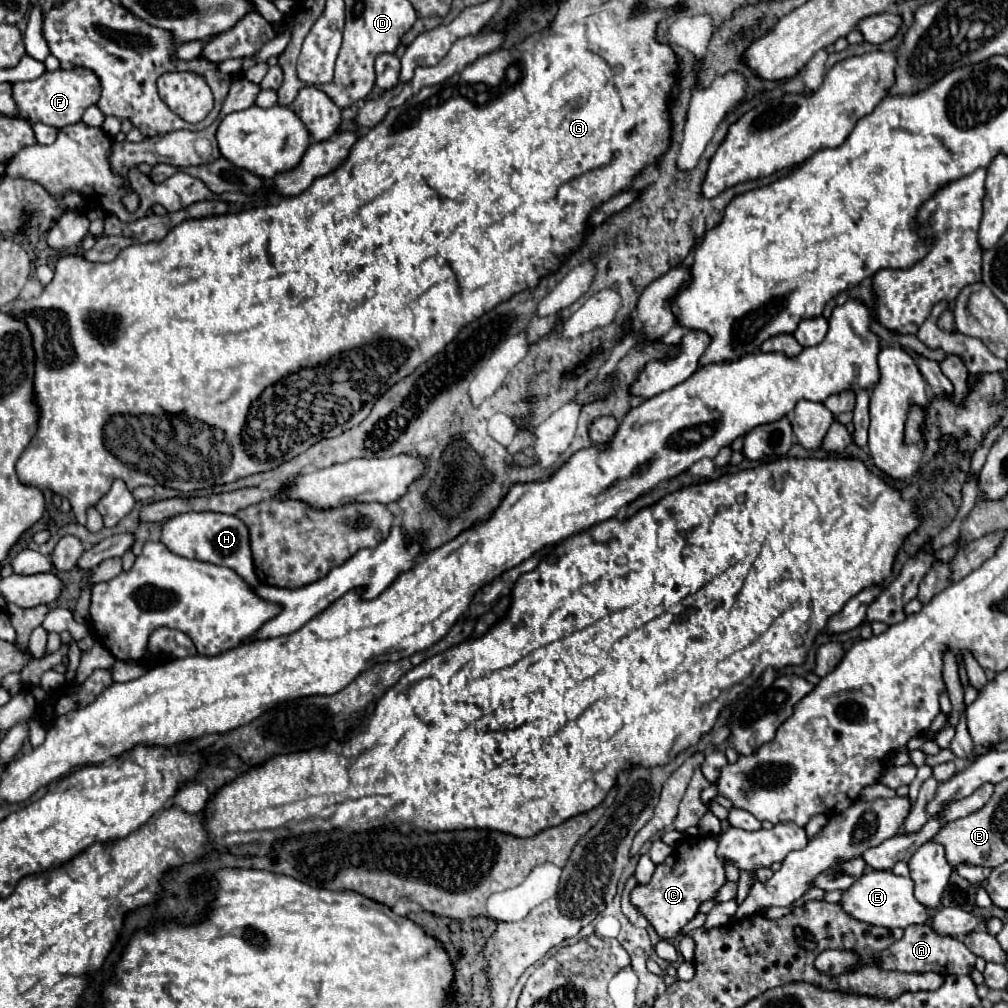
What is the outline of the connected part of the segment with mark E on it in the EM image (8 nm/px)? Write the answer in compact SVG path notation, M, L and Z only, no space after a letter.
M874 870L864 874L854 886L848 888L840 904L852 918L884 928L906 928L912 924L924 924L928 920L928 908L914 900L914 880L908 876L896 876L890 870Z

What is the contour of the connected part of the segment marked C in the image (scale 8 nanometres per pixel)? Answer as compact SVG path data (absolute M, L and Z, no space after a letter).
M694 836L686 838L674 846L672 854L656 866L648 884L636 884L630 892L630 904L636 906L640 916L648 920L648 924L658 932L660 938L672 940L682 928L694 920L700 910L700 904L712 900L718 890L726 884L724 876L724 860L716 854L718 838L716 836Z

